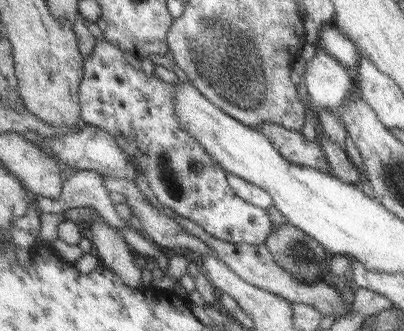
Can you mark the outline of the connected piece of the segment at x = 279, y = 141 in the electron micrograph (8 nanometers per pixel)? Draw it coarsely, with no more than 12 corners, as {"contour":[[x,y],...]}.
{"contour":[[270,122],[256,125],[291,165],[328,172],[316,143]]}

